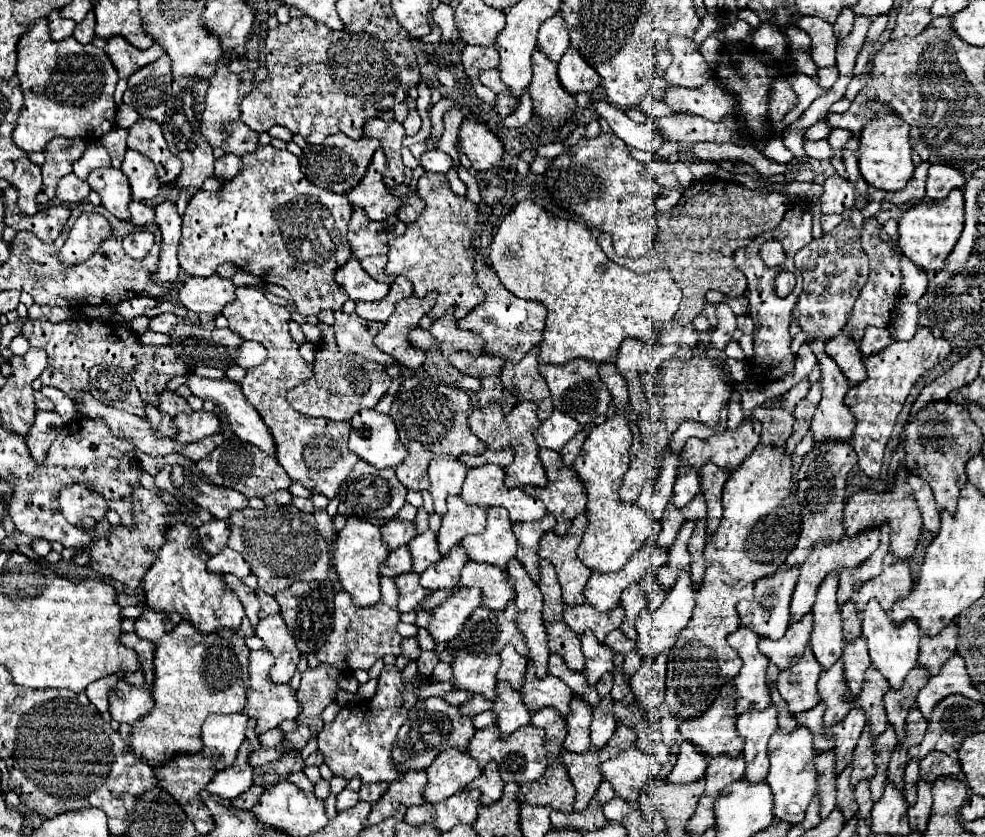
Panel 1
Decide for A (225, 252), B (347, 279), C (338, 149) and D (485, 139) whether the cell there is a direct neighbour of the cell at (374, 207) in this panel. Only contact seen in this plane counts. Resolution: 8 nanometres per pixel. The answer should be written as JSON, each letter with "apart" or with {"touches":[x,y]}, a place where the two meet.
{"A":{"touches":[349,200]},"B":"apart","C":{"touches":[365,172]},"D":"apart"}

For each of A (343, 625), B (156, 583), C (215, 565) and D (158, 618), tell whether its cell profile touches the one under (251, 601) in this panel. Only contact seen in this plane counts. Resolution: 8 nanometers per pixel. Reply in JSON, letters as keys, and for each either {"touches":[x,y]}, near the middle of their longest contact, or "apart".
{"A":"apart","B":{"touches":[235,594]},"C":{"touches":[234,574]},"D":"apart"}

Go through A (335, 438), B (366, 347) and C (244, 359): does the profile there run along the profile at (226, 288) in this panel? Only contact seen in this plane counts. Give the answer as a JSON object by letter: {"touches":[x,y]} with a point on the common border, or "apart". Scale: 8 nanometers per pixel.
{"A":{"touches":[231,302]},"B":"apart","C":"apart"}

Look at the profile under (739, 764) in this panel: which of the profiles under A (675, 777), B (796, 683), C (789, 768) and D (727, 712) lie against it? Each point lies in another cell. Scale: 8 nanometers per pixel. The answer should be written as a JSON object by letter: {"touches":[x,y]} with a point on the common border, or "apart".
{"A":{"touches":[707,766]},"B":"apart","C":"apart","D":{"touches":[726,754]}}

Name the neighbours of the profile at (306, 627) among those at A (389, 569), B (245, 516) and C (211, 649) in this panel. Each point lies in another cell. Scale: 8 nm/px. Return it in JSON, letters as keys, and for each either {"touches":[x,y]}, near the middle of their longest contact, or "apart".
{"A":"apart","B":{"touches":[300,580]},"C":"apart"}

